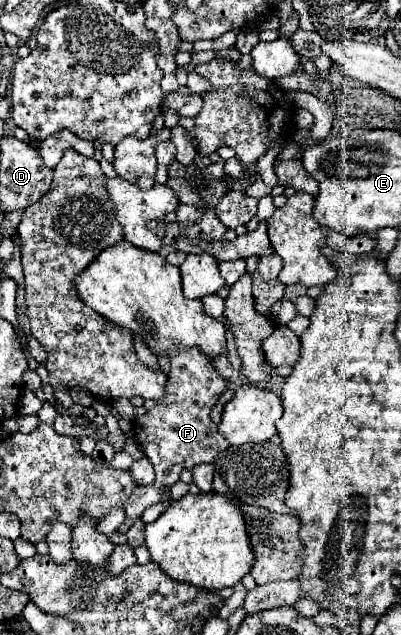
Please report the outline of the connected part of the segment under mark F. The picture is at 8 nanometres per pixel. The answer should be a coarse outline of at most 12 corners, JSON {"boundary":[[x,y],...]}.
{"boundary":[[190,348],[170,354],[164,398],[136,418],[154,464],[118,532],[228,440],[210,412],[228,382]]}

